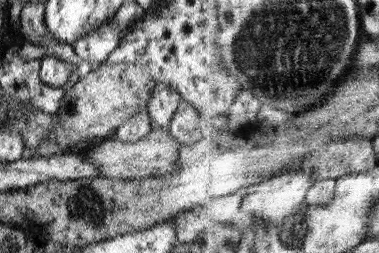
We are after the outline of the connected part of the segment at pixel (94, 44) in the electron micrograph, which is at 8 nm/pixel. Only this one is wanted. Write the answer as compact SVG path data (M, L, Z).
M108 16L106 21L97 28L73 42L72 49L75 51L76 60L82 60L87 66L96 67L106 62L108 54L115 50L117 43L125 30L119 32L115 27L109 27L112 16Z

